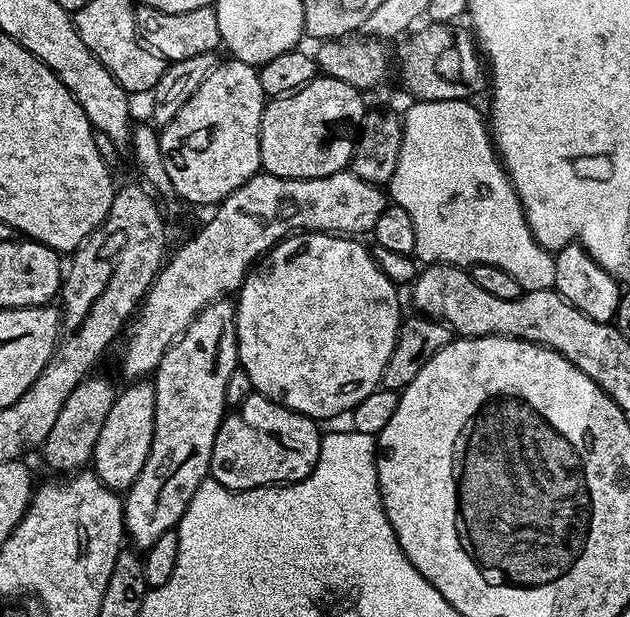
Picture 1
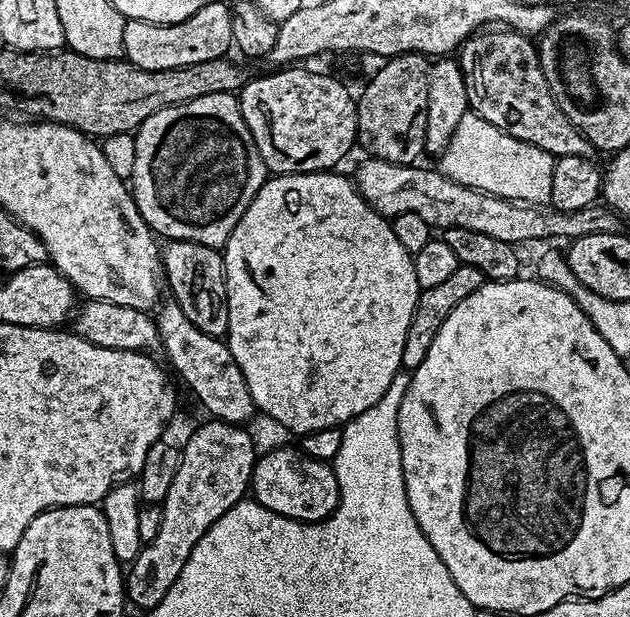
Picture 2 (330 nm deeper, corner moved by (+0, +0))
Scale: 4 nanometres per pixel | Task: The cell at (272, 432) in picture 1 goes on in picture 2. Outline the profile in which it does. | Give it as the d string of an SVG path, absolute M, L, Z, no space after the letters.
M299 447L276 448L257 459L252 471L251 495L279 516L313 524L330 516L340 505L336 469L329 461L307 456Z

